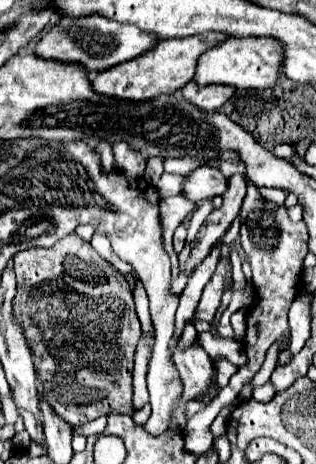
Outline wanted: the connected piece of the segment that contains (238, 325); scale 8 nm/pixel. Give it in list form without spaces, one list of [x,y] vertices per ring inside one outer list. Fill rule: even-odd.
[[[246,308],[234,312],[232,318],[230,318],[230,324],[232,324],[232,330],[234,330],[234,340],[242,342],[242,336],[244,336],[244,330],[246,330]]]

